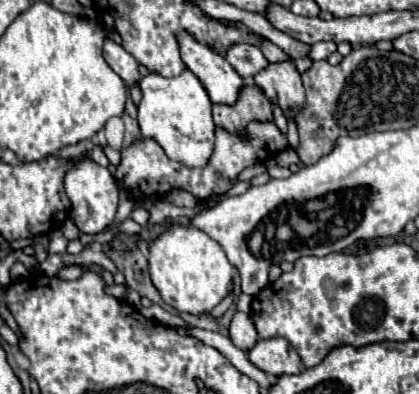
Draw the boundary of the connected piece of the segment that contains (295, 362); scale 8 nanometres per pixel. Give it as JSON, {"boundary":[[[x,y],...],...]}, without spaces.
{"boundary":[[[284,337],[260,339],[250,351],[248,359],[264,373],[278,377],[282,373],[300,373],[304,369],[300,355]]]}

